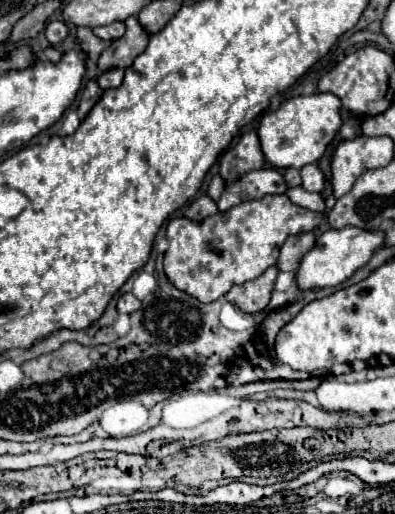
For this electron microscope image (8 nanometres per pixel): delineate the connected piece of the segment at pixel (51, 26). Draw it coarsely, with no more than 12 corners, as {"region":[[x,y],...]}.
{"region":[[51,21],[45,27],[45,36],[53,46],[68,35],[62,21]]}

